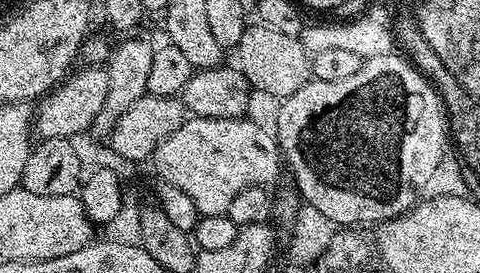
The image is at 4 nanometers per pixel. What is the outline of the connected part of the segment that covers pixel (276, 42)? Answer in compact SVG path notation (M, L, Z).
M256 24L246 25L239 44L235 47L236 65L241 75L248 80L254 91L262 90L276 100L290 98L299 88L303 88L311 80L311 55L301 43L300 38L283 36L272 28L263 28Z

